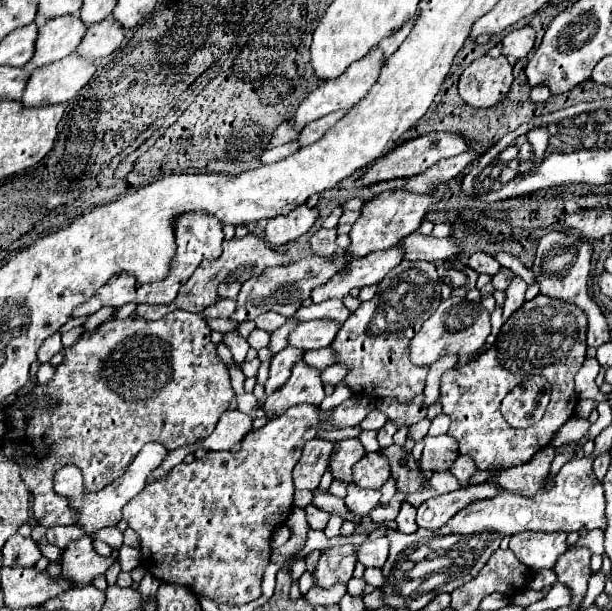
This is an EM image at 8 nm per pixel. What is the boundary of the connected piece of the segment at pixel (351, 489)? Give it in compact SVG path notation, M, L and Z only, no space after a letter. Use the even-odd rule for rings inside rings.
M347 485L345 505L357 517L367 517L379 505L382 494L380 490L357 489L357 485Z

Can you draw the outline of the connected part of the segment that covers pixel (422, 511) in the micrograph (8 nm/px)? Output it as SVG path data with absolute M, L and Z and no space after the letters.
M483 483L483 485L475 485L475 487L457 489L447 495L439 495L435 499L425 501L417 509L417 525L423 529L439 529L453 515L457 515L461 509L465 509L465 505L471 505L473 501L495 497L497 493L501 493L499 483Z

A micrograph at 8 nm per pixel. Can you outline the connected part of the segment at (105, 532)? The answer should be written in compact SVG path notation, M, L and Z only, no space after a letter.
M111 527L111 529L101 529L95 539L101 539L105 541L111 549L121 549L123 545L123 533L117 529L117 527Z

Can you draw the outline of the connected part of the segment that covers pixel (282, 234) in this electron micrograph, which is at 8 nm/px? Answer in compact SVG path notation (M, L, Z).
M299 205L297 209L289 211L285 217L269 219L265 227L265 239L271 245L285 245L289 241L295 241L313 227L317 217L319 217L317 207L311 209L307 205Z

